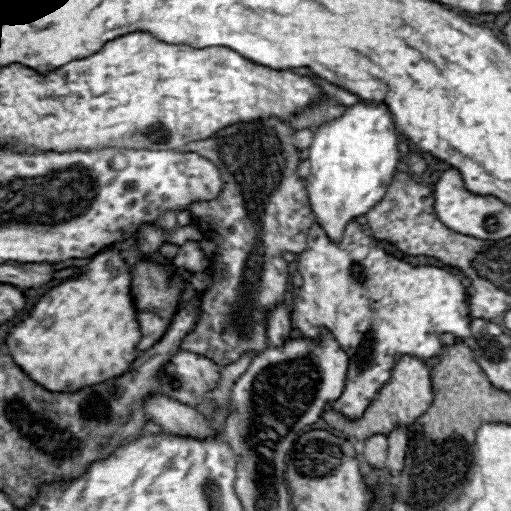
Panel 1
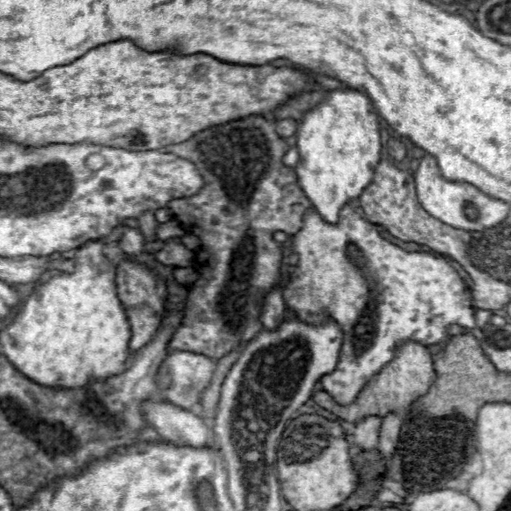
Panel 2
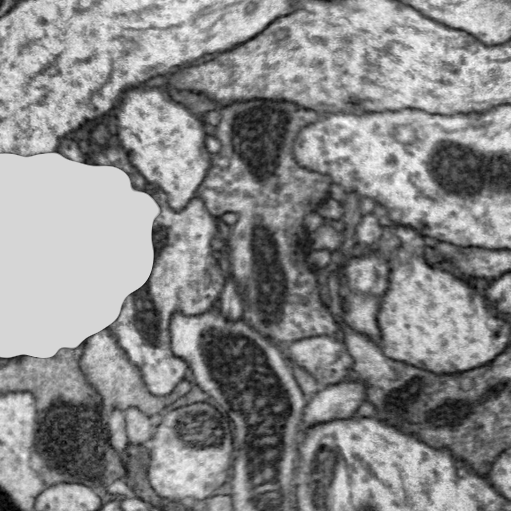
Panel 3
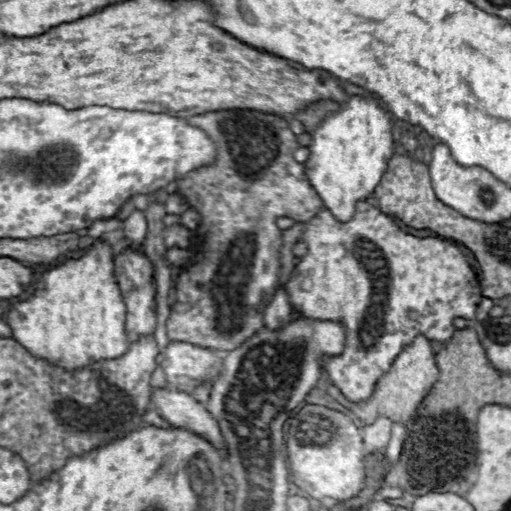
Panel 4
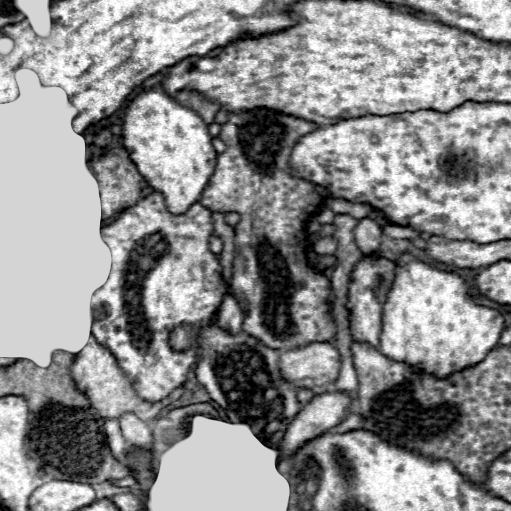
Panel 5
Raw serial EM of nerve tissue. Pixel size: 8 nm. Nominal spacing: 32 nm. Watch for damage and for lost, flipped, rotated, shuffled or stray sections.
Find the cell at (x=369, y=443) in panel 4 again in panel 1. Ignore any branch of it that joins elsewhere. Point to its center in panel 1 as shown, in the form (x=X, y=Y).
(x=375, y=448)

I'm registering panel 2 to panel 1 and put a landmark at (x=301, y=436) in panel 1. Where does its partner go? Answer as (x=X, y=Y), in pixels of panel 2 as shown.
(x=290, y=422)

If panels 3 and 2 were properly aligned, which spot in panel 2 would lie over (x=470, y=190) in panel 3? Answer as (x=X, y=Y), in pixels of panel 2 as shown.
(x=28, y=206)

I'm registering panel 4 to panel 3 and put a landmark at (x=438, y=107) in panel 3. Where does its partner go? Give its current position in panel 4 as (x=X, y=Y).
(x=79, y=102)

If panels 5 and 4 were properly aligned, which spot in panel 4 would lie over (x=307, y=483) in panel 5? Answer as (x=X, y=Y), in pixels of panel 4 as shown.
(x=201, y=481)

